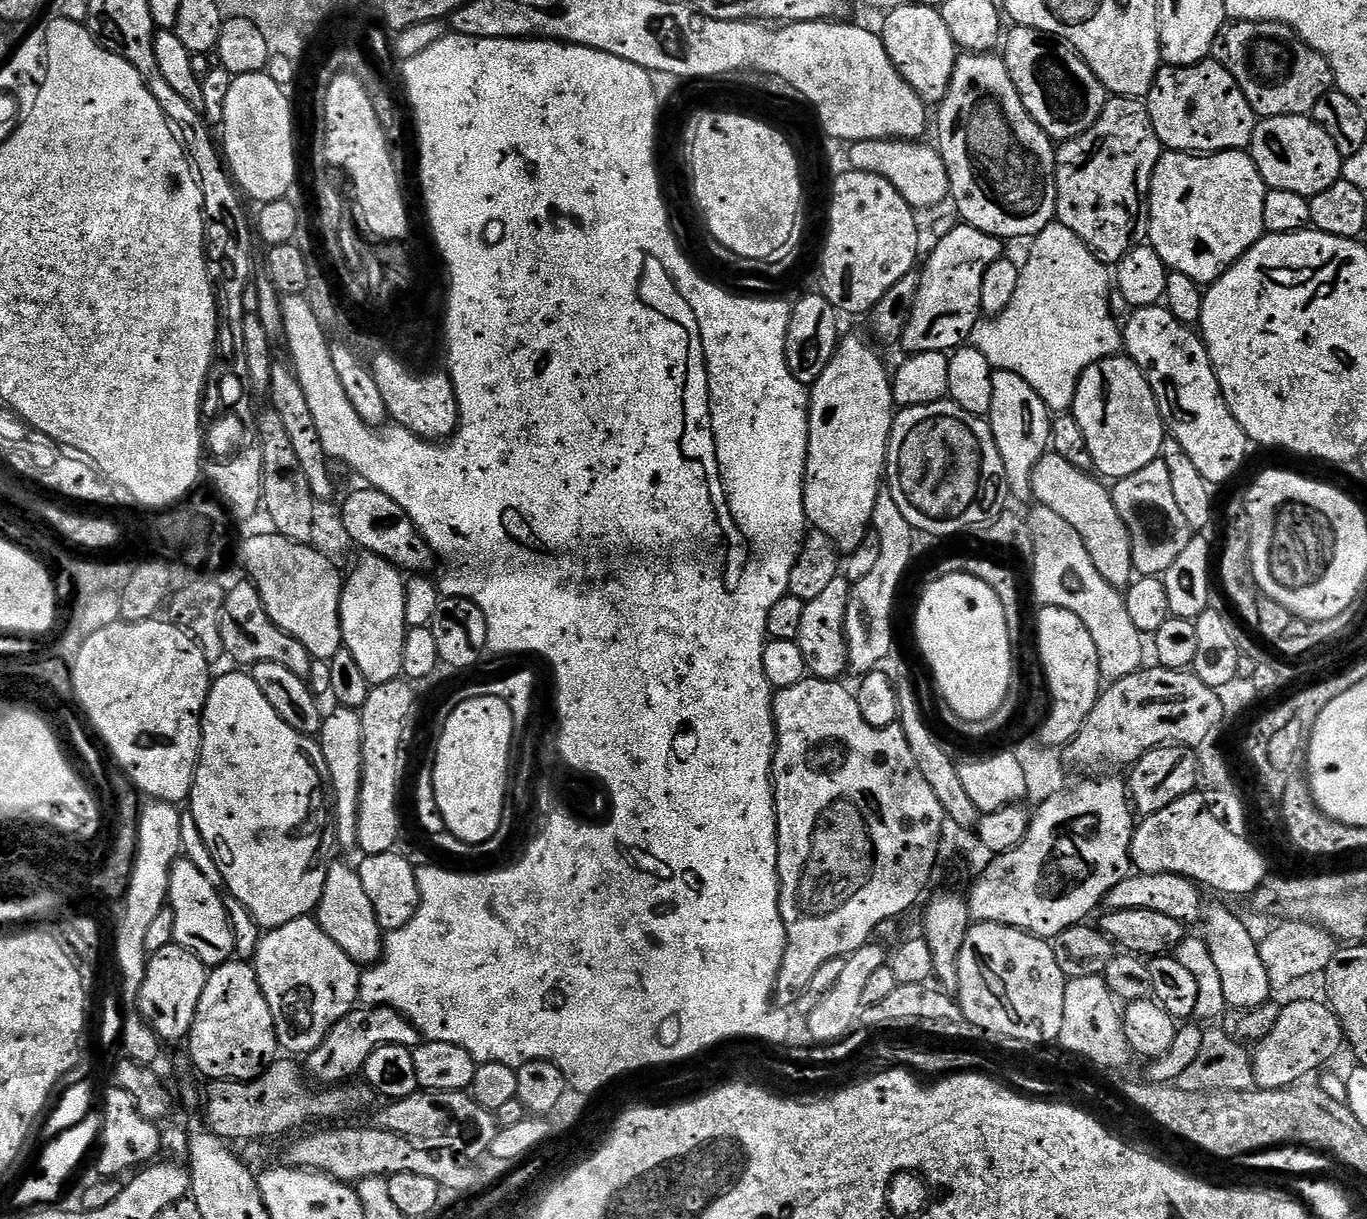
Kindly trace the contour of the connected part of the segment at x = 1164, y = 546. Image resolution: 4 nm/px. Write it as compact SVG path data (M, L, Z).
M1162 458L1155 460L1150 466L1142 466L1138 474L1115 481L1111 493L1114 506L1130 534L1133 569L1140 576L1163 577L1194 535L1174 498L1174 485L1170 482L1166 462Z

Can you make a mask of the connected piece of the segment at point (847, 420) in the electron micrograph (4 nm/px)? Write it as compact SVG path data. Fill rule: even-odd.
M845 335L837 343L836 353L832 356L832 361L826 366L826 370L822 370L822 378L818 378L816 383L811 385L810 388L810 403L808 406L808 461L806 462L806 470L804 471L804 515L807 523L815 531L826 534L840 546L844 546L847 540L853 539L852 541L855 541L857 538L863 537L866 532L866 526L871 525L874 502L878 502L878 494L882 491L882 485L886 480L888 439L892 433L892 417L894 415L890 368L888 372L883 358L862 337L847 336Z

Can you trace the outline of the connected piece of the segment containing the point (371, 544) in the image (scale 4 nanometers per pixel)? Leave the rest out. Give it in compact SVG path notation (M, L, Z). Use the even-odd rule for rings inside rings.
M360 486L357 492L352 492L345 498L344 504L339 505L340 517L346 526L346 534L353 545L356 544L365 553L380 556L395 564L397 568L408 574L424 574L427 568L434 564L434 553L432 547L424 541L414 522L386 494L382 494L376 488Z

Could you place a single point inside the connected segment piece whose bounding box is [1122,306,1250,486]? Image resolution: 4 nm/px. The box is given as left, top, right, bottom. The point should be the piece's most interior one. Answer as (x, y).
(1174, 360)

